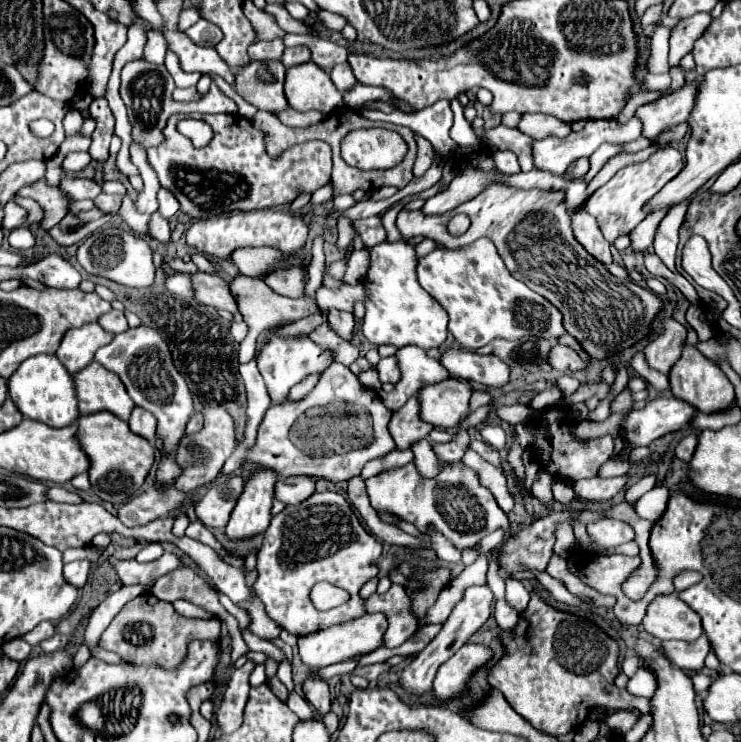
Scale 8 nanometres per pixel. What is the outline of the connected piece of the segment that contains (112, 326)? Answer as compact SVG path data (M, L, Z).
M112 309L110 313L98 317L98 325L102 325L104 331L110 331L110 333L114 333L114 335L128 329L128 323L126 323L122 311L114 311L114 309Z

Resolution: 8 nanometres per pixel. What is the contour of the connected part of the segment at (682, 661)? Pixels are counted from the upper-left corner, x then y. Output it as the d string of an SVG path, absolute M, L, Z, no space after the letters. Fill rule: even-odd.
M706 635L692 643L684 641L662 641L662 651L668 655L668 659L686 671L702 671L704 659L710 653L710 641Z

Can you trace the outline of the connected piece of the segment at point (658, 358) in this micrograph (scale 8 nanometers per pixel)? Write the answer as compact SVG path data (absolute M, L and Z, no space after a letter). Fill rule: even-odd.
M674 317L662 319L662 333L644 349L650 367L668 373L670 367L678 361L678 355L682 353L684 339L686 327L682 323L678 323Z

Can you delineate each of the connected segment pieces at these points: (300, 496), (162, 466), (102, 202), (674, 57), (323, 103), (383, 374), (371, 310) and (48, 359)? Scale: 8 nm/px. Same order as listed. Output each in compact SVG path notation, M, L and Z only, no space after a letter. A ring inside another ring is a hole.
M306 475L278 479L276 483L276 499L284 501L286 505L298 505L304 499L308 499L314 491L316 491L316 479L310 479Z
M162 457L158 463L158 471L156 471L156 483L172 485L174 477L178 477L178 475L180 475L180 467L174 463L174 459Z
M98 195L94 199L94 207L100 209L102 213L116 213L120 207L120 195Z
M698 13L698 15L692 15L688 19L678 21L678 25L670 33L670 57L668 57L670 67L678 65L680 59L688 51L692 51L694 41L706 31L710 21L712 21L710 13Z
M308 61L286 71L284 93L288 105L300 113L320 111L324 115L334 113L344 105L342 93L334 87L330 73Z
M386 357L386 359L382 359L382 361L378 363L376 371L378 371L382 383L392 383L392 385L396 385L398 379L400 379L400 369L398 369L398 363L396 363L396 357Z
M402 239L396 243L380 245L374 249L374 259L370 263L368 275L364 279L364 287L368 293L366 299L366 317L364 317L364 337L372 345L418 345L424 351L440 349L448 335L448 315L438 305L434 297L430 297L416 279L416 263L419 258L415 246Z
M36 355L26 359L18 371L8 379L10 399L16 403L20 413L28 419L42 421L50 427L66 427L78 419L78 401L72 375L58 361L56 355Z

